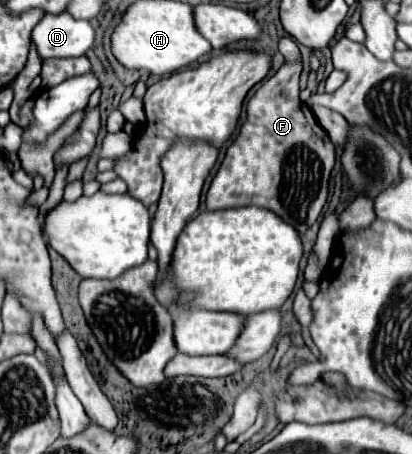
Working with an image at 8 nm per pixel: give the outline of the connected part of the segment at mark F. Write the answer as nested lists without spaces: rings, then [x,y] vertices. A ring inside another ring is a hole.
[[[283,64],[273,76],[263,80],[261,88],[247,102],[247,122],[243,122],[239,136],[227,148],[227,154],[209,186],[207,210],[239,208],[239,206],[259,206],[269,208],[303,234],[313,226],[327,202],[329,174],[335,164],[335,148],[327,132],[319,126],[317,118],[307,104],[299,98],[299,74],[301,64]]]

